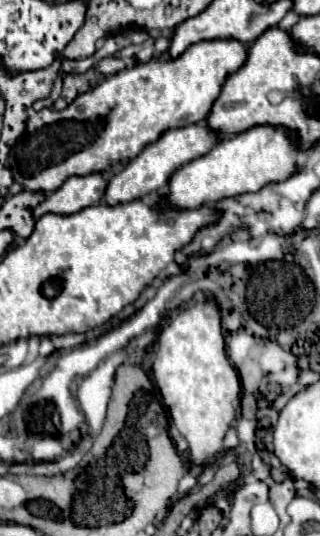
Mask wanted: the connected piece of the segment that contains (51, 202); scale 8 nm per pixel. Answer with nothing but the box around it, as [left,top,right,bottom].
[36,173,108,219]

